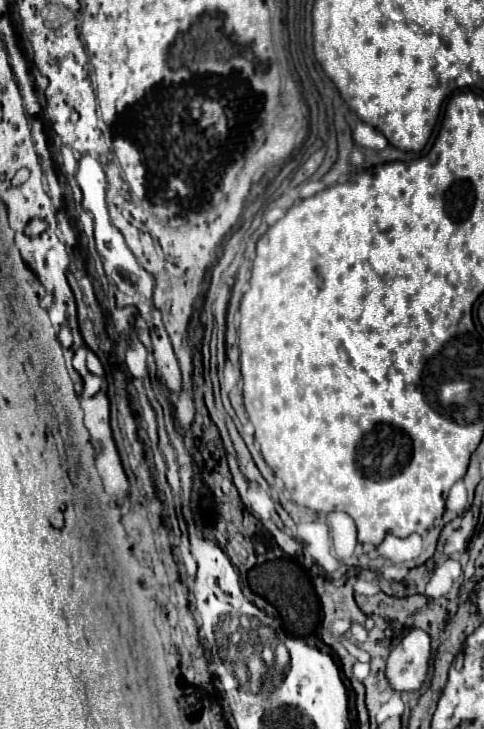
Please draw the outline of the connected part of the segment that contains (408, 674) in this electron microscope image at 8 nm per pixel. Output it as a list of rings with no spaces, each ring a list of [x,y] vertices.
[[[410,630],[390,652],[386,676],[398,692],[418,690],[426,678],[430,662],[430,636],[422,630]]]

